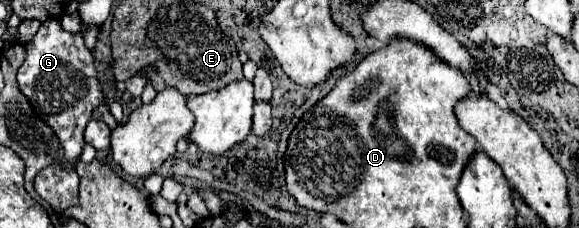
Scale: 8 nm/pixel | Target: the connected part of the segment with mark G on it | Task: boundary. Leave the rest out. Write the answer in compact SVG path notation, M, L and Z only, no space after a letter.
M57 19L45 21L39 27L33 41L25 45L25 49L27 57L19 67L17 83L25 93L25 97L31 101L31 105L35 107L35 113L57 133L65 149L63 161L75 159L85 145L83 131L87 121L91 119L91 111L99 107L103 101L101 83L93 67L93 55L85 47L83 37L67 33Z

